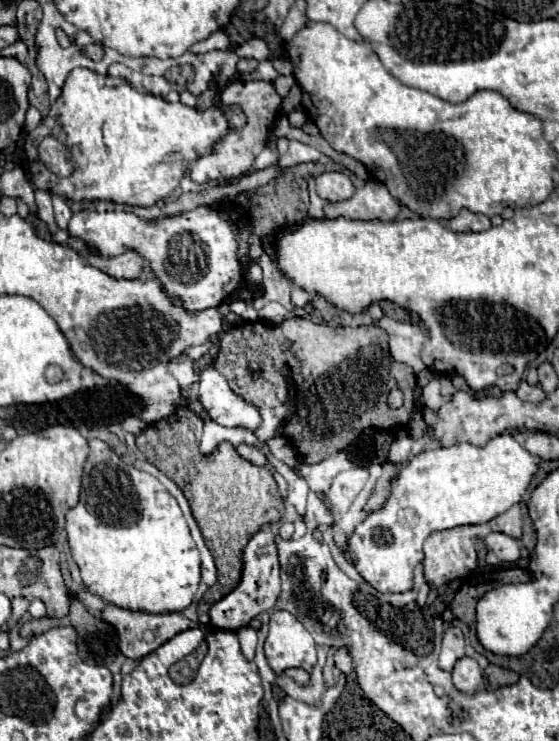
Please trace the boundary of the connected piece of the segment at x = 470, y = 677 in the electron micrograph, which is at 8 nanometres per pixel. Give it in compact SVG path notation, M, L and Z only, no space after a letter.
M462 657L454 671L452 671L452 683L460 693L472 695L476 691L480 691L484 687L484 677L482 677L482 669L478 667L478 663L470 657Z

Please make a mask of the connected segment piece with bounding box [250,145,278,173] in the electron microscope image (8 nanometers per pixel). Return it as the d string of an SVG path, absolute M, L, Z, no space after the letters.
M264 147L264 151L256 157L256 163L254 163L254 167L252 167L252 171L250 173L254 173L254 171L260 171L260 169L266 169L266 167L270 167L270 163L276 163L278 161L278 155L272 151L272 147Z

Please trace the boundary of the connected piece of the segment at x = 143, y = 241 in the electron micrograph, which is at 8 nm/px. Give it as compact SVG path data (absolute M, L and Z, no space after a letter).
M196 207L180 217L164 217L146 223L128 211L78 211L68 223L68 233L82 237L92 247L100 247L104 255L120 255L132 247L148 259L154 275L160 275L168 295L180 299L190 311L218 307L230 293L240 289L242 263L236 257L236 241L232 223L240 217L234 211L218 211L212 207Z

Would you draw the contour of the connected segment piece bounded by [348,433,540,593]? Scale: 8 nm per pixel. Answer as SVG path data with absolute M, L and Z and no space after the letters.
M504 433L490 439L484 447L470 443L458 443L452 447L436 447L412 457L410 465L400 467L396 481L392 483L392 495L388 503L372 511L352 533L348 553L354 561L356 571L382 593L400 593L412 587L412 569L422 563L422 543L432 531L442 531L458 525L488 523L496 515L502 515L512 503L520 503L534 473L538 471L540 457L528 453L512 435Z

